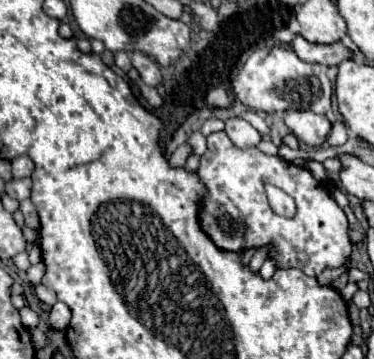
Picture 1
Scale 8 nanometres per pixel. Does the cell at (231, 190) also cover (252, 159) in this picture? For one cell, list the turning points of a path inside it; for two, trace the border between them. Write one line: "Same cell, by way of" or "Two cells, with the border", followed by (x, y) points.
Same cell, by way of (231, 179)

